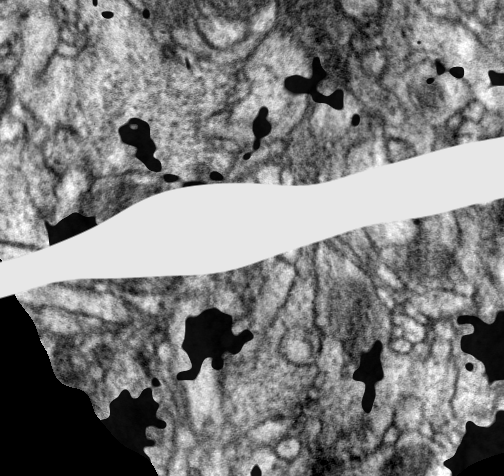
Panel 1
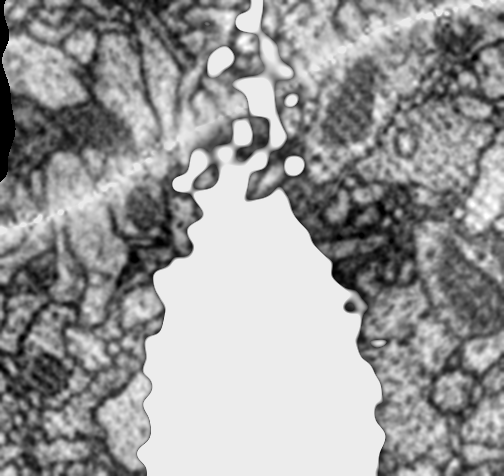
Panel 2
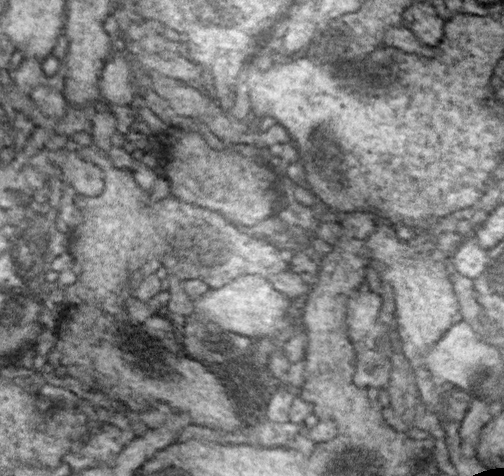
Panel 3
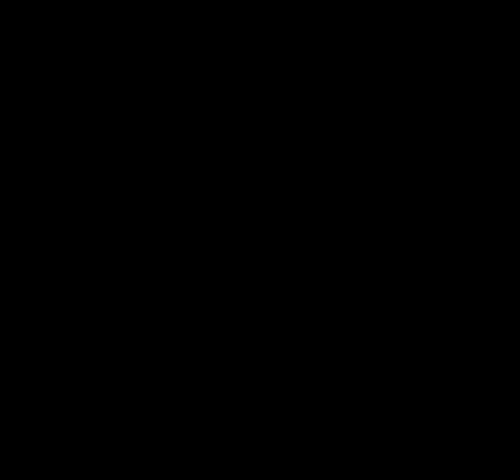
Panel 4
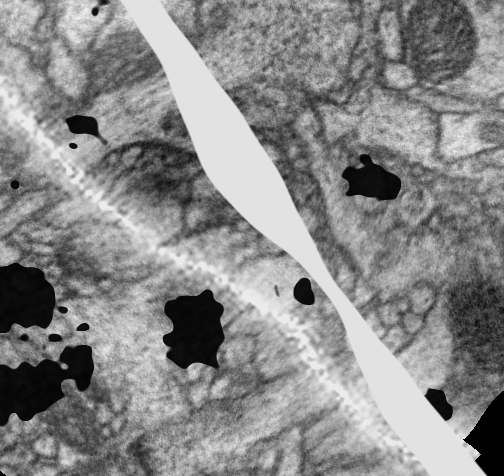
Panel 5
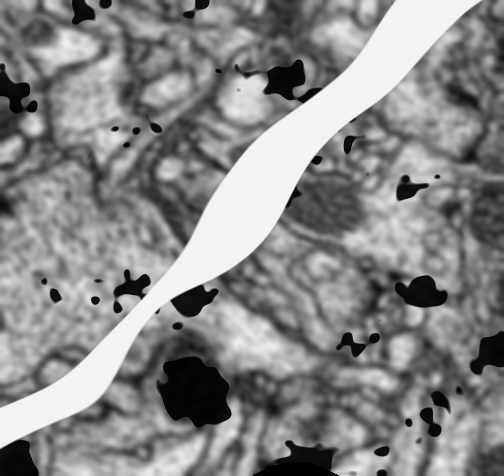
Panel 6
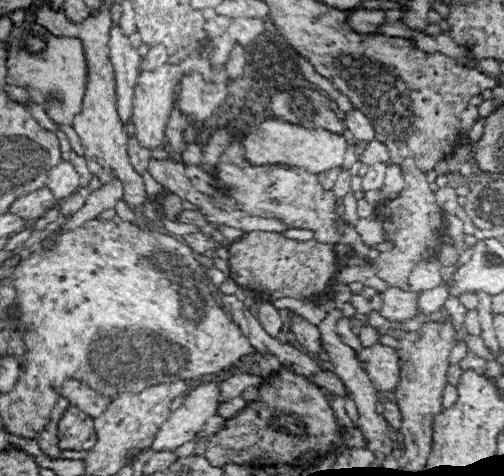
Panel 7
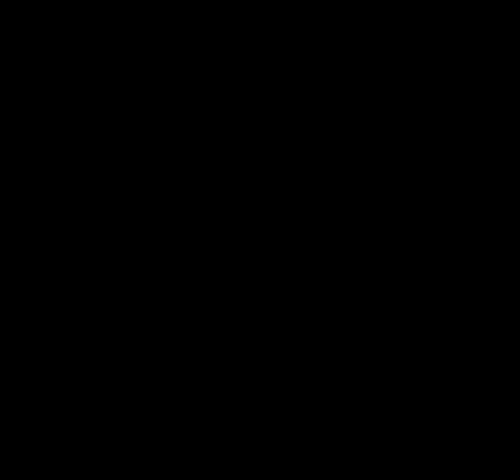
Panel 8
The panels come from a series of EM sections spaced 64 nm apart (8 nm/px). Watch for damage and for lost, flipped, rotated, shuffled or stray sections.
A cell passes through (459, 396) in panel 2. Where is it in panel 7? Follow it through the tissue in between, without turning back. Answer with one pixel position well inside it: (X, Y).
(75, 432)

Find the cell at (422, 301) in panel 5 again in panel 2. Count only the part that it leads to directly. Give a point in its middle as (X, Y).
(140, 210)

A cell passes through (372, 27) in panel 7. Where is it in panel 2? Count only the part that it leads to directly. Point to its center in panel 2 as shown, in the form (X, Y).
(194, 42)

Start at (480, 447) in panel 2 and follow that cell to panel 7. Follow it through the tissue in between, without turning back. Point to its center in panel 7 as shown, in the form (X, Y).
(129, 426)

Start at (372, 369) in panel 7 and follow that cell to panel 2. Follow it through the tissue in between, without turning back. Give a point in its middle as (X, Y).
(493, 66)

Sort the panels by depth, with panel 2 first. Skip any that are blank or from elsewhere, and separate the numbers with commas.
2, 1, 6, 5, 3, 7

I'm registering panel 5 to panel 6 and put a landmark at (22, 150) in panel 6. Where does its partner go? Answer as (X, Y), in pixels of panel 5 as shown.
(380, 52)

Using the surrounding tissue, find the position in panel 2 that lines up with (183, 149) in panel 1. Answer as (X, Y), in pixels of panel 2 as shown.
(382, 307)

